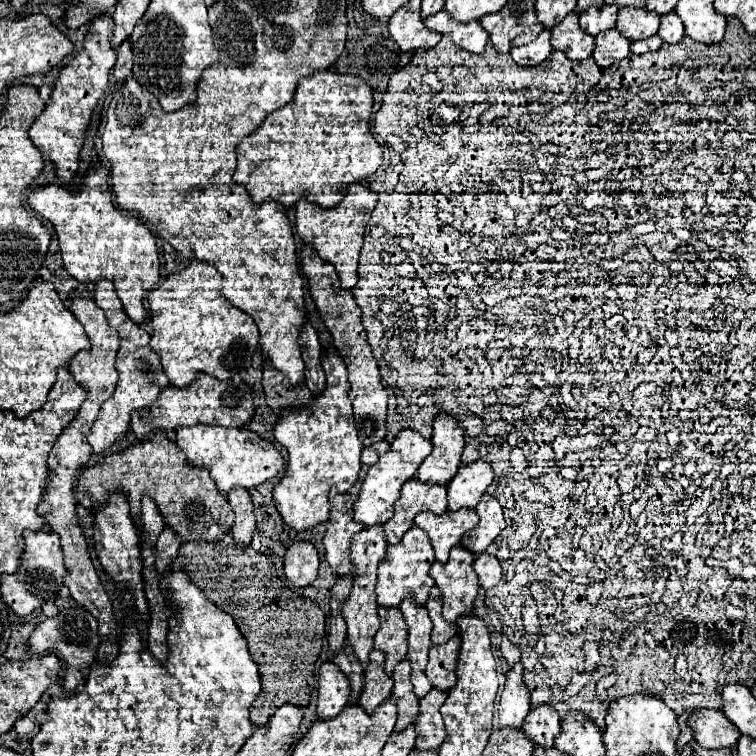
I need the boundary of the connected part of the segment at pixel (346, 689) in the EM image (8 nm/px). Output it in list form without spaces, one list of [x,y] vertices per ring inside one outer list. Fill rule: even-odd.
[[[330,660],[322,664],[318,682],[318,718],[334,718],[336,712],[340,712],[350,700],[350,682],[346,674]]]

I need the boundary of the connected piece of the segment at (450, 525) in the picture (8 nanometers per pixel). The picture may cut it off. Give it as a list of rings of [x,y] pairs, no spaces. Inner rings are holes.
[[[460,508],[456,512],[446,510],[444,514],[420,512],[414,522],[418,528],[428,532],[436,552],[436,560],[446,562],[450,548],[462,540],[464,532],[472,530],[478,524],[478,514],[472,508]]]

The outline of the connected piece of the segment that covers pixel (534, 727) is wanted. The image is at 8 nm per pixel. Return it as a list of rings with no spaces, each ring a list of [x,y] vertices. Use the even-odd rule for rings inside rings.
[[[548,704],[536,706],[528,712],[528,716],[522,724],[522,730],[528,734],[528,738],[534,744],[550,748],[550,746],[554,746],[554,740],[560,734],[560,716]]]

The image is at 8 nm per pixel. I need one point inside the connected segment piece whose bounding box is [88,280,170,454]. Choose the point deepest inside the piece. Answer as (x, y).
(140, 376)

